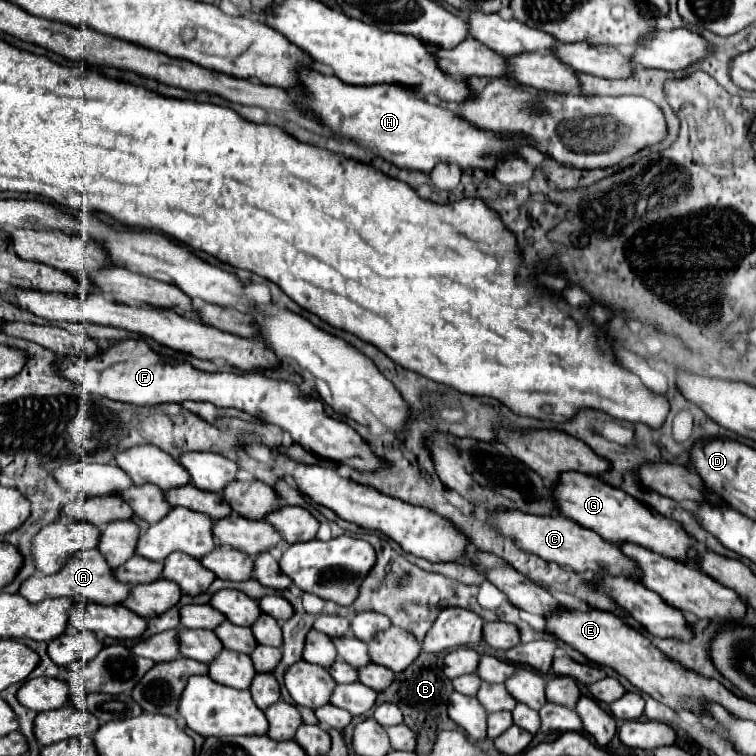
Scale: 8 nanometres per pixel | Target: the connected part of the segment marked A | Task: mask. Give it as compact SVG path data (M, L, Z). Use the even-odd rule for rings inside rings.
M82 550L76 552L56 574L44 576L34 574L22 582L18 594L22 594L28 602L42 602L46 598L86 598L96 604L120 604L128 596L128 584L118 582L112 576L112 568L106 564L104 556L98 550Z

